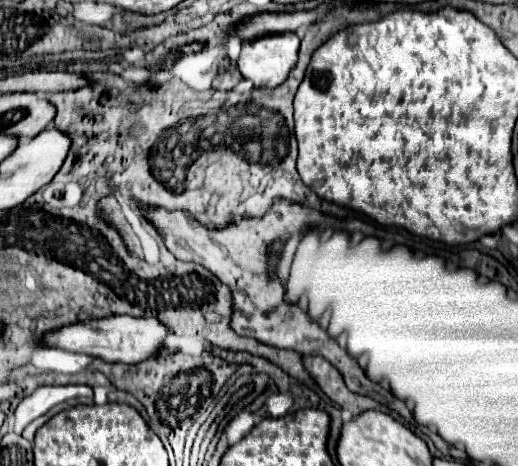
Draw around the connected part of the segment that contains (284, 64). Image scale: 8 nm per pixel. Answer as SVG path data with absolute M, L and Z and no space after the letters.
M294 32L246 40L238 56L240 74L256 88L274 88L286 80L298 60L300 40Z

